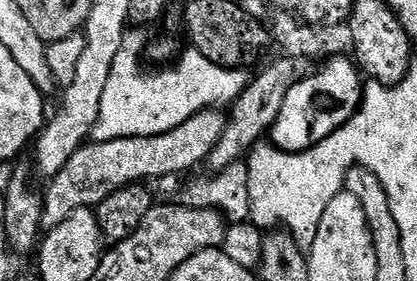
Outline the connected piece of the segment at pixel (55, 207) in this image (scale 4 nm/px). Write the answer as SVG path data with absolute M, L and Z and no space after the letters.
M208 108L185 120L185 124L157 136L114 138L108 142L88 141L61 172L46 183L47 194L42 195L42 229L49 231L57 228L57 224L69 220L73 212L80 208L94 207L113 192L147 180L143 178L167 178L170 174L183 174L194 166L203 166L222 135L224 123L225 114L222 109Z

